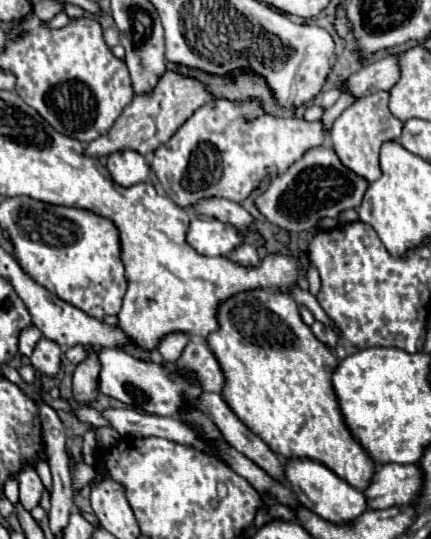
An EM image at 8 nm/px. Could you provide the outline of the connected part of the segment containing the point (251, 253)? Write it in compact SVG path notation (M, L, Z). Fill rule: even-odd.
M243 245L243 249L235 249L229 257L235 257L235 261L243 261L243 265L255 265L257 251L253 245Z

